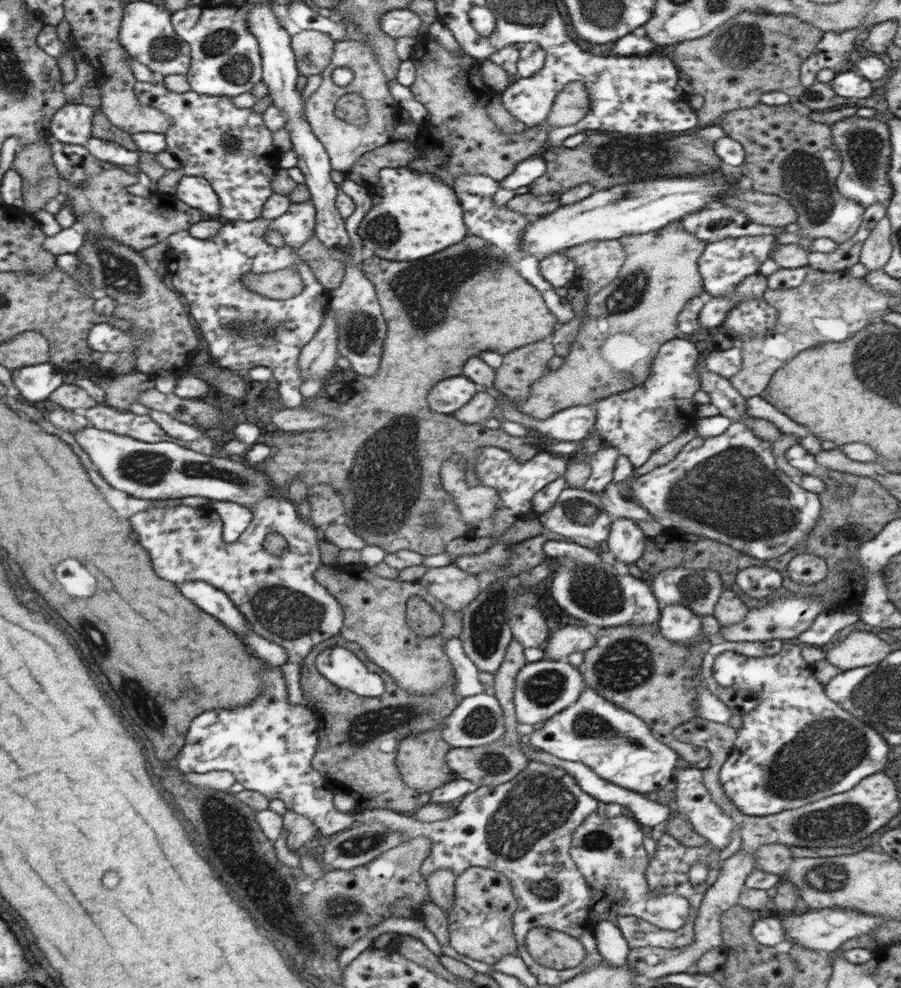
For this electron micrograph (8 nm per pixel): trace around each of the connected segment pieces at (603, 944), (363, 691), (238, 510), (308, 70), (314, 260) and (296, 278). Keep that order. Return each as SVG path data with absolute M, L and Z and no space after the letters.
M604 919L595 923L594 938L604 963L622 962L627 940L614 922Z
M336 646L324 650L317 657L316 668L324 678L358 696L377 697L385 693L382 678L346 648Z
M216 500L211 502L210 507L217 511L224 522L224 539L227 543L234 542L252 520L252 509L236 502Z
M301 30L290 38L290 45L296 57L296 66L302 76L321 74L330 64L334 54L335 40L324 32L315 30Z
M316 234L300 248L298 256L312 267L320 284L330 292L338 288L344 278L345 265L330 257L328 250L318 240Z
M296 267L268 273L248 273L242 277L244 286L260 296L274 300L296 297L302 292L302 277Z

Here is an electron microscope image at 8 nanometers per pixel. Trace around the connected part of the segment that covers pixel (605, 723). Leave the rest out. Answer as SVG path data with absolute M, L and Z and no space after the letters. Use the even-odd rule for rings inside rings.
M585 687L580 698L568 708L546 720L544 728L530 734L530 742L555 757L582 763L600 778L638 792L656 792L674 779L678 753L658 741L649 727L634 713L606 700Z

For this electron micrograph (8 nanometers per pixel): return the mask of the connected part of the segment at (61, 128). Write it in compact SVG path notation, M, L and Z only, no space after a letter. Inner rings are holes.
M69 104L52 119L48 133L55 141L85 147L93 138L94 115L92 106Z

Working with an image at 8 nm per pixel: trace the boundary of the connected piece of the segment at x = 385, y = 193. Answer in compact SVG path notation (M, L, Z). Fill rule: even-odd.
M406 167L386 168L379 172L379 182L369 191L374 204L362 219L357 232L366 254L391 261L418 260L462 242L468 234L456 193L435 175L415 173Z

